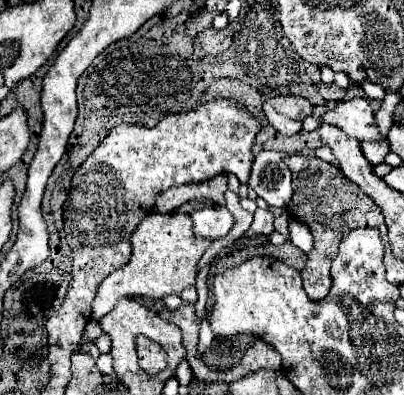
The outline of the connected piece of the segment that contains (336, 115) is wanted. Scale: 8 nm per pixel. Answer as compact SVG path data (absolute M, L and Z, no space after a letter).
M351 98L351 100L337 102L333 110L323 114L323 122L335 124L345 134L357 138L359 142L363 142L363 140L367 140L367 142L387 140L375 124L375 112L369 106L367 98Z

